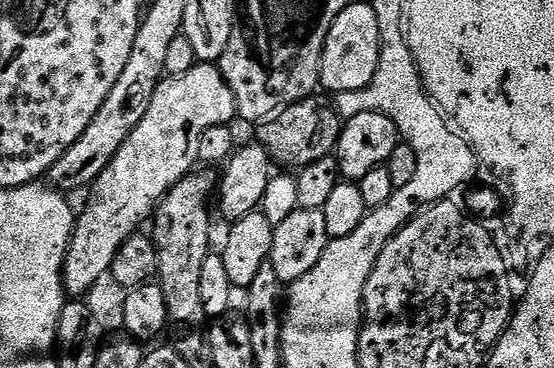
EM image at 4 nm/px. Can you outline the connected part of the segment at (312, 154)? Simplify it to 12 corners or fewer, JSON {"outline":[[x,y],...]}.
{"outline":[[319,96],[286,106],[258,127],[280,167],[328,157],[341,119]]}

